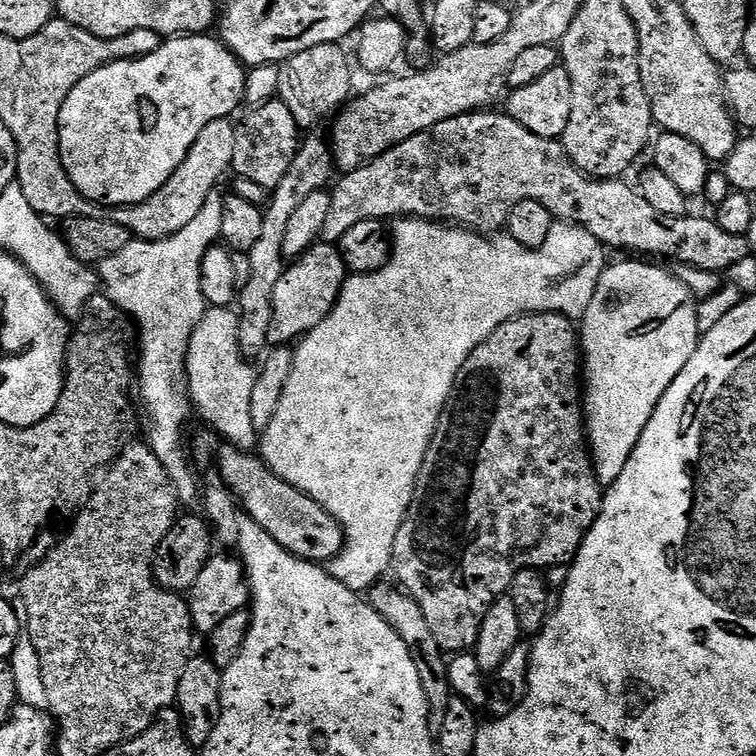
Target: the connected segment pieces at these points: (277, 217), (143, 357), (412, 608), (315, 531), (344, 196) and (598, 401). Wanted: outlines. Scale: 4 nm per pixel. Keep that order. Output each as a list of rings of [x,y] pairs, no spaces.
[[[312,136],[309,140],[307,137],[294,154],[294,162],[290,162],[286,178],[282,178],[282,182],[271,189],[270,199],[263,209],[262,235],[247,252],[250,258],[250,278],[246,286],[238,289],[238,346],[245,357],[259,357],[269,347],[270,318],[274,318],[274,290],[286,267],[282,242],[286,239],[290,218],[297,212],[298,205],[310,198],[310,194],[318,194],[329,187],[327,184],[332,180],[332,172],[334,173],[334,161],[330,155],[329,141],[320,136]]]
[[[219,191],[210,194],[202,211],[197,214],[178,234],[170,234],[161,240],[141,240],[134,238],[114,258],[106,258],[98,266],[98,280],[103,295],[108,296],[128,315],[138,333],[138,400],[144,403],[143,439],[154,450],[158,462],[166,470],[172,485],[176,487],[177,497],[181,501],[194,501],[198,496],[198,476],[192,473],[188,465],[188,452],[184,449],[184,423],[194,416],[192,396],[188,392],[188,371],[186,358],[190,350],[190,338],[202,322],[206,305],[202,294],[202,258],[206,250],[214,247],[222,234],[222,206],[224,196]]]
[[[377,582],[368,589],[366,593],[368,605],[378,614],[382,614],[382,618],[390,622],[398,638],[406,642],[418,666],[418,678],[422,678],[422,690],[426,690],[430,734],[433,738],[438,738],[442,734],[442,725],[446,722],[446,706],[450,706],[454,695],[451,683],[448,681],[449,661],[446,659],[446,653],[440,649],[438,642],[434,639],[430,622],[426,622],[426,614],[422,614],[422,606],[418,606],[418,602],[395,583],[392,583],[393,585],[384,583]]]
[[[231,446],[220,447],[224,448],[217,450],[214,468],[224,479],[225,486],[236,497],[243,515],[258,522],[258,526],[262,526],[262,530],[266,530],[266,534],[270,534],[270,538],[278,542],[278,546],[282,546],[287,552],[293,552],[295,556],[301,556],[304,560],[312,561],[313,564],[323,565],[340,555],[345,545],[344,531],[340,529],[340,523],[329,512],[318,502],[314,502],[314,498],[302,494],[302,490],[290,486],[290,482],[278,478],[278,474],[271,472],[259,455],[243,452],[240,448]]]
[[[481,110],[446,118],[430,130],[395,144],[382,153],[379,160],[341,175],[340,192],[331,193],[333,205],[349,204],[352,207],[352,220],[388,222],[393,218],[415,218],[447,222],[481,234],[496,234],[507,225],[510,210],[514,210],[518,202],[529,200],[542,202],[542,206],[546,206],[546,210],[550,210],[557,221],[582,226],[609,249],[625,248],[628,254],[643,254],[648,258],[665,256],[668,260],[677,260],[677,265],[685,268],[717,274],[727,273],[728,269],[742,262],[742,258],[749,256],[749,241],[738,234],[726,234],[726,230],[722,230],[715,219],[708,217],[707,220],[704,216],[693,214],[680,217],[660,214],[633,185],[632,189],[630,185],[624,184],[623,179],[596,180],[593,176],[582,174],[582,170],[570,162],[560,140],[538,138],[538,134],[530,134],[530,130],[526,130],[526,126],[518,123],[513,116],[496,111]]]
[[[624,258],[621,264],[609,263],[598,286],[590,306],[579,321],[578,335],[582,349],[582,403],[584,405],[584,427],[588,437],[588,447],[592,466],[601,485],[612,484],[626,470],[646,422],[654,414],[658,402],[670,390],[670,382],[682,374],[686,362],[700,344],[700,308],[698,298],[682,282],[675,271],[667,272],[659,268],[659,263],[645,262],[640,258]]]

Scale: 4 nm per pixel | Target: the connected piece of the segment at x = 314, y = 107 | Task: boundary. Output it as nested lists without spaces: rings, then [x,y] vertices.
[[[340,44],[310,46],[302,50],[302,54],[294,54],[279,65],[280,94],[278,98],[286,102],[290,114],[294,114],[294,122],[298,122],[300,129],[312,130],[308,128],[322,123],[327,116],[335,117],[349,103],[353,95],[352,64],[342,49]]]

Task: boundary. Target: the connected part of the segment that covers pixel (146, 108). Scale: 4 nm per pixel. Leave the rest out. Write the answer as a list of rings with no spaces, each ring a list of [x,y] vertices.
[[[212,34],[168,38],[160,43],[158,50],[140,56],[137,60],[119,60],[94,70],[94,74],[82,78],[82,82],[78,82],[78,86],[74,86],[74,90],[70,90],[66,102],[62,102],[60,111],[60,157],[70,182],[74,182],[76,189],[87,200],[113,208],[124,208],[127,204],[140,204],[146,198],[150,198],[158,190],[162,190],[162,186],[166,186],[166,182],[172,177],[174,170],[178,170],[178,166],[182,166],[186,154],[190,154],[190,146],[194,146],[194,141],[198,139],[198,134],[202,134],[203,128],[210,126],[210,122],[229,119],[233,115],[231,112],[244,104],[245,75],[246,69],[236,55]]]

